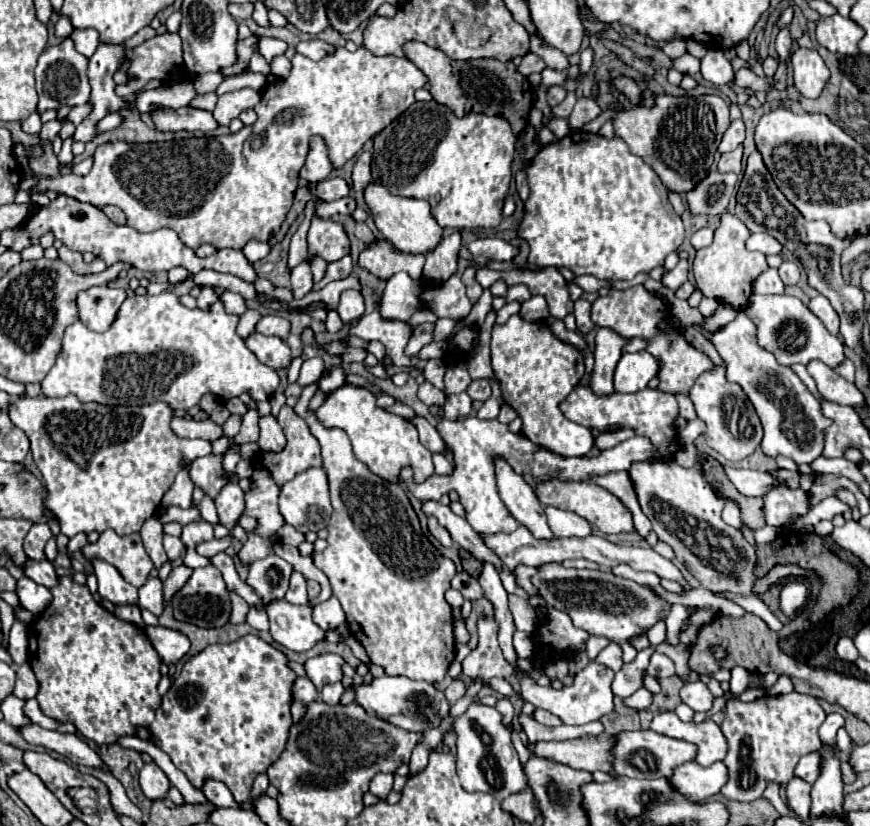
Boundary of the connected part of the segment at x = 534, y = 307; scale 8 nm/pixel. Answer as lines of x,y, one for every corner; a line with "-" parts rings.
534,295
528,301
524,301
520,307
520,317
524,317
526,321
532,321
532,323
544,321
548,317
548,305
546,305
544,297

